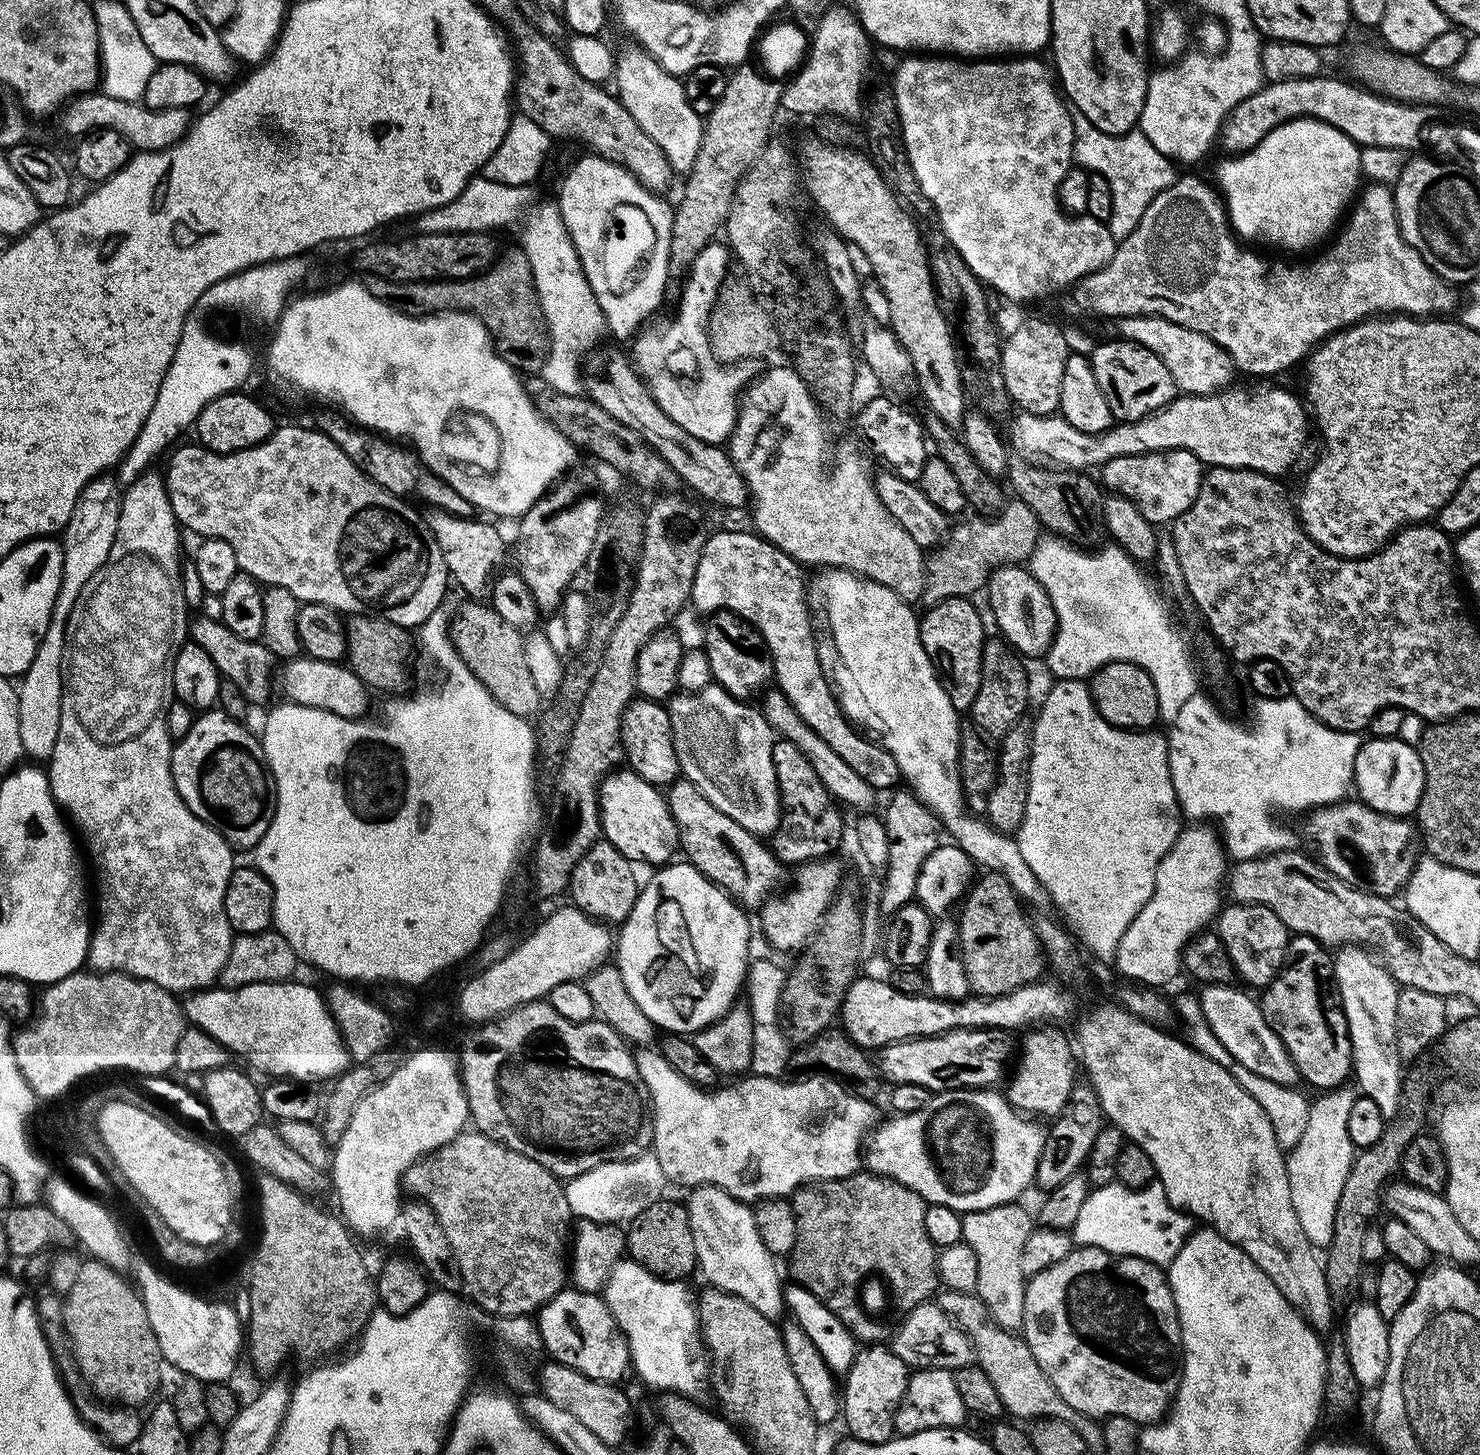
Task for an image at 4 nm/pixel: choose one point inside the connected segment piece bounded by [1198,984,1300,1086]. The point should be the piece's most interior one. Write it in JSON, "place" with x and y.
{"place":[1237,1020]}

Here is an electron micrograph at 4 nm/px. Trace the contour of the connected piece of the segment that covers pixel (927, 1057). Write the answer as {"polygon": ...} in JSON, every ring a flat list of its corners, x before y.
{"polygon":[[956,1028,937,1036,898,1040,879,1049,878,1067,885,1081,892,1084,914,1082,926,1086,934,1094,952,1094,961,1088,995,1089,1005,1083,1014,1060,1014,1044,1012,1048,1008,1036,1011,1035,1003,1028]]}

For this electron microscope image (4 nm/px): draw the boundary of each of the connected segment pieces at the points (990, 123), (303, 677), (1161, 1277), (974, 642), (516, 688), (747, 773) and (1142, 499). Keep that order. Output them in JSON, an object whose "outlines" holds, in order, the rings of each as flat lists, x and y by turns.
{"outlines":[[[912,54,904,58,896,68,894,99,898,132,914,170,914,178,918,178,920,183,920,193,928,201,931,211,936,211,936,216,940,219,939,231,952,243,968,269,980,279,981,284,993,293,1001,292,1008,300,1040,300,1043,296,1058,291,1060,284,1071,286,1077,283,1084,276,1089,276,1110,263,1118,243,1110,234,1105,221,1096,220,1087,214,1069,214,1060,204,1060,183,1074,164,1076,131,1072,125,1073,113,1054,83,1049,65,1045,64,1040,58,976,58,969,62,964,58,941,58,936,54]],[[301,654,287,661,283,667,284,673,278,676,278,688,284,691,285,701,349,718,360,718,367,713,364,711,368,708,369,689,343,663,316,660,313,656]],[[1078,1246,1062,1261,1056,1262,1049,1269,1031,1276,1025,1283,1024,1289,1026,1290,1026,1306,1024,1307,1022,1335,1030,1346,1030,1354,1034,1354,1038,1366,1042,1366,1042,1374,1046,1374,1046,1378,1050,1378,1054,1390,1058,1390,1058,1394,1062,1394,1062,1398,1069,1406,1074,1406,1074,1410,1078,1410,1083,1416,1093,1418,1121,1416,1122,1418,1130,1418,1138,1426,1151,1426,1167,1416,1180,1385,1184,1343,1182,1342,1182,1330,1180,1329,1174,1294,1170,1290,1163,1267,1139,1257,1119,1256,1097,1247]],[[962,596,950,598,931,605,928,613,919,617,922,646,936,667,936,674,950,702,961,714,971,709,974,698,978,698,978,686,982,686,982,650,986,633,984,620,972,603,971,599]],[[468,602,460,608,460,617,454,620,450,635,460,655,460,661,490,690,492,697,510,714,532,718,541,711,542,701,526,666,524,636,510,622,506,622,484,602]],[[713,682,697,692,681,691,666,707,683,779,694,782,738,826,768,838,780,825,780,791,772,761,774,731,761,709,748,704]],[[1171,448,1168,452,1147,452,1141,456,1114,458,1102,466,1102,484,1109,493,1124,496,1154,526,1171,525,1194,502,1200,492,1205,469,1199,458,1186,450]]]}

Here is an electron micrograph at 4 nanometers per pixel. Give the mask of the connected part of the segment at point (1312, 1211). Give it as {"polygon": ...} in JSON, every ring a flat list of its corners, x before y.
{"polygon":[[1352,1086,1321,1091,1317,1095,1320,1097,1309,1103,1309,1117,1302,1138,1286,1152,1294,1214,1298,1214,1298,1222,1302,1222,1306,1238,1310,1238,1310,1242,1317,1246,1327,1246,1332,1240,1334,1210,1338,1210,1342,1186,1346,1186,1346,1178,1352,1169,1354,1149,1346,1130,1346,1118,1350,1118,1357,1095,1357,1089]]}

